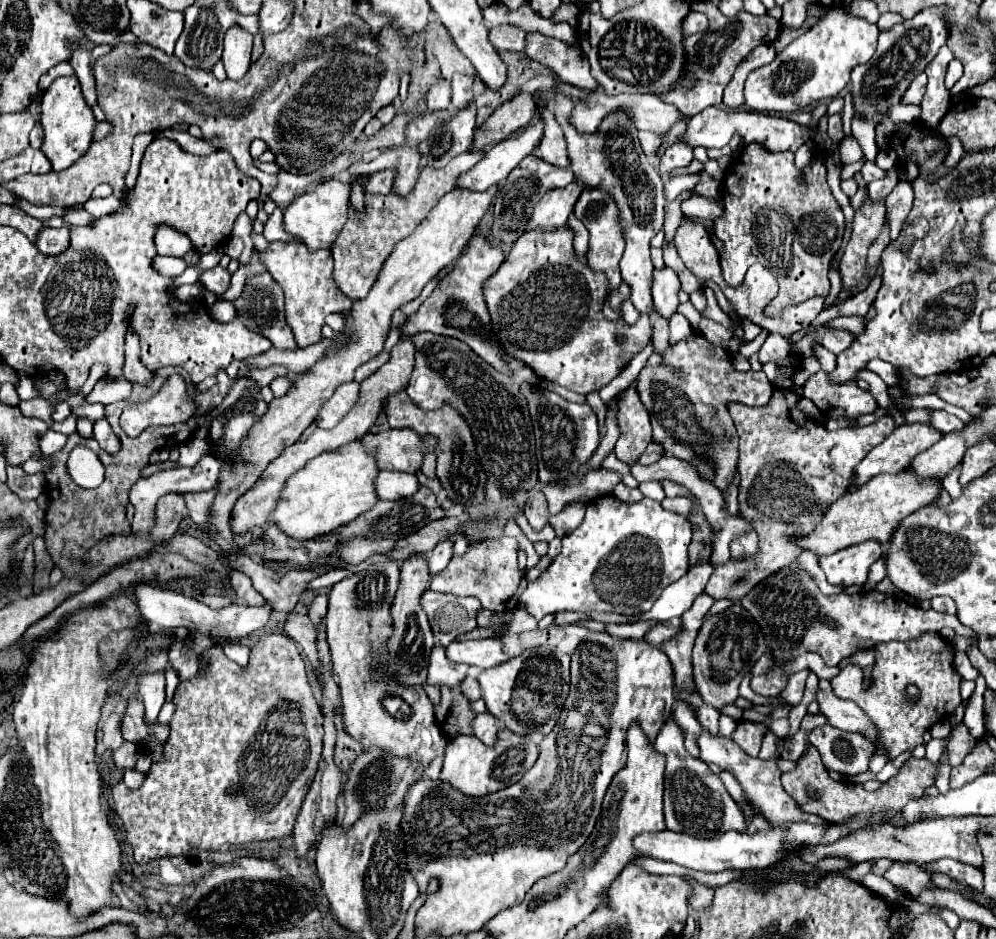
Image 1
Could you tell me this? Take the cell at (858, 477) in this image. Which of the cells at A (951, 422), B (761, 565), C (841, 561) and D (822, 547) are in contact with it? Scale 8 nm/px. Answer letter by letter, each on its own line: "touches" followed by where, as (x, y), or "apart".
A: touches (937, 429)
B: touches (865, 455)
C: apart
D: touches (876, 475)

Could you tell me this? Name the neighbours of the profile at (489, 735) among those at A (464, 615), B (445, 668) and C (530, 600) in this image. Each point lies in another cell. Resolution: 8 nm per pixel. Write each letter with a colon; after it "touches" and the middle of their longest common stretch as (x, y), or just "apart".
A: apart
B: apart
C: apart

